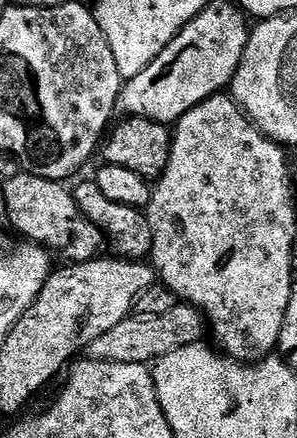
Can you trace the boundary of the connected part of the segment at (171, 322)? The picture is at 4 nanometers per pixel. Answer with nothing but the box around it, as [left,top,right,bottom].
[87,302,207,365]

